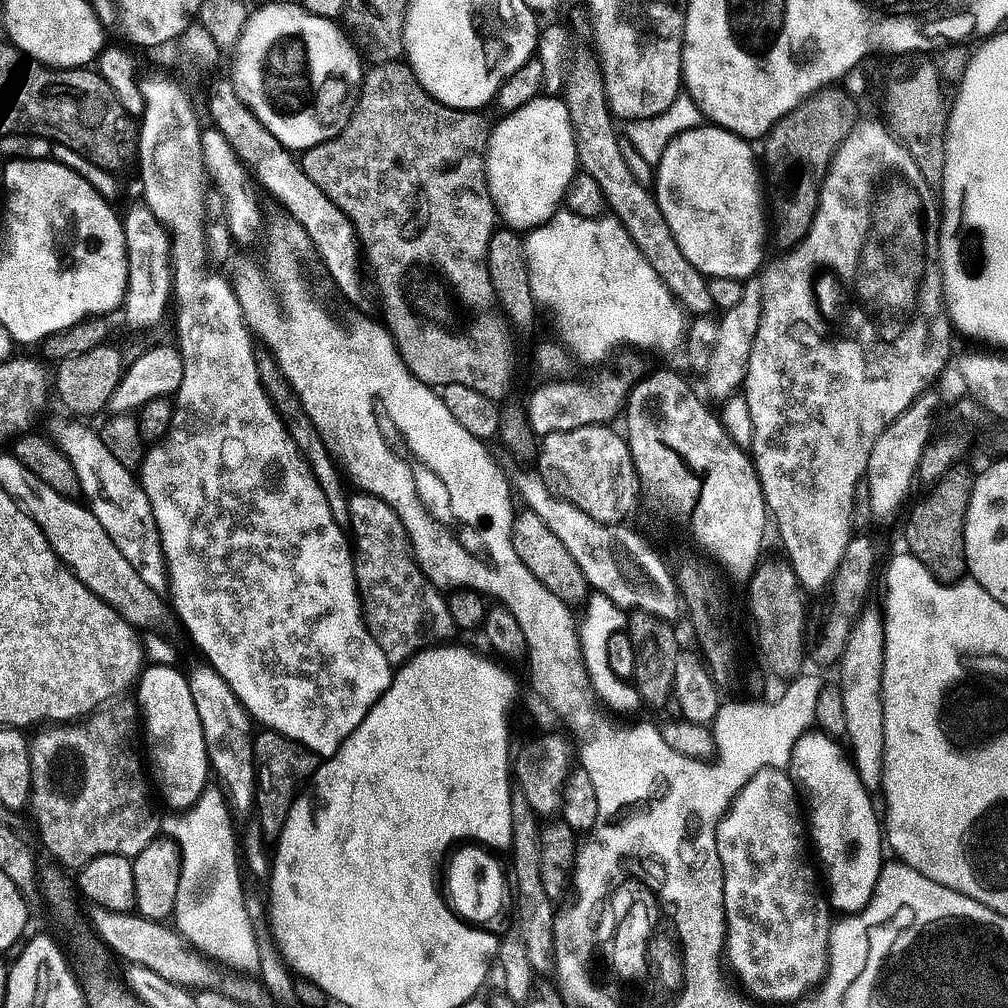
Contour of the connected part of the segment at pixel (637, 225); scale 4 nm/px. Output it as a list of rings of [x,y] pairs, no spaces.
[[[566,82],[564,101],[570,110],[571,125],[575,130],[576,157],[581,171],[594,178],[598,186],[602,187],[609,211],[627,230],[631,240],[654,266],[655,272],[671,290],[672,296],[679,301],[681,307],[697,317],[711,315],[716,307],[710,296],[707,277],[704,277],[682,253],[682,248],[678,246],[677,239],[674,238],[655,195],[644,188],[646,186],[637,179],[627,162],[625,149],[622,150],[616,134],[618,126],[608,104],[605,84],[600,86],[600,92],[584,92],[584,96],[576,96],[576,92],[572,92],[572,85]]]

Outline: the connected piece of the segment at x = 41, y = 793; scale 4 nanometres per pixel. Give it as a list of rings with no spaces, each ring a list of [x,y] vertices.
[[[113,703],[74,724],[41,727],[35,733],[37,736],[31,737],[30,813],[36,819],[36,828],[49,854],[57,856],[65,869],[79,870],[99,856],[135,858],[158,838],[156,812],[152,809],[152,796],[148,793],[148,780],[144,777],[146,760],[142,755],[142,713],[135,703],[124,703]]]

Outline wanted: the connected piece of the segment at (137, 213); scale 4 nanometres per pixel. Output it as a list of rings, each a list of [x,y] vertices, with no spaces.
[[[142,202],[125,213],[127,234],[128,290],[123,315],[132,328],[152,328],[164,318],[174,294],[174,276],[171,271],[172,243],[169,231],[160,219]]]

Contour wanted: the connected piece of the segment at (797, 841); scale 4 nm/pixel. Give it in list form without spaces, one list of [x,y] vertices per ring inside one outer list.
[[[778,768],[763,769],[760,773],[755,774],[754,778],[750,778],[749,784],[737,795],[736,801],[732,803],[732,809],[725,814],[724,820],[717,828],[716,845],[718,846],[718,854],[721,855],[722,870],[725,872],[725,918],[728,923],[726,964],[729,969],[732,967],[734,975],[740,976],[745,990],[749,992],[747,995],[753,1001],[755,1001],[754,999],[761,1000],[764,1004],[793,1003],[792,1005],[795,1005],[809,994],[817,991],[828,974],[828,947],[832,937],[834,912],[830,907],[829,897],[822,887],[821,877],[815,876],[816,872],[818,874],[817,865],[814,860],[814,865],[812,865],[812,860],[808,857],[810,840],[806,835],[806,824],[796,824],[796,814],[801,810],[802,800],[798,795],[798,785],[791,775]]]

